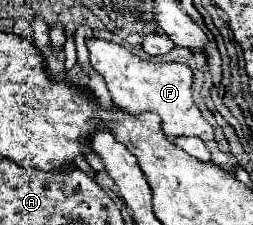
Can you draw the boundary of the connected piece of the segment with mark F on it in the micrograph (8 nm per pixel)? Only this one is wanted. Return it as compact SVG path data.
M90 38L86 46L90 50L90 62L94 70L106 80L114 104L118 104L126 114L156 112L162 118L162 130L168 136L168 140L176 140L180 136L198 136L208 146L214 144L214 128L208 124L208 120L194 104L192 98L194 72L186 64L146 62L128 52L124 46L108 40Z

